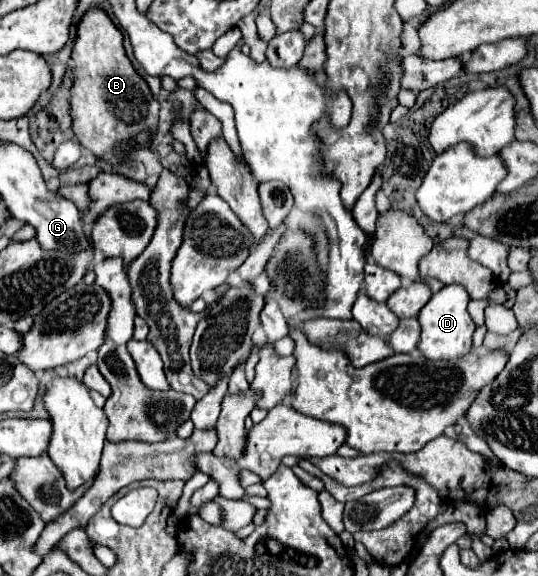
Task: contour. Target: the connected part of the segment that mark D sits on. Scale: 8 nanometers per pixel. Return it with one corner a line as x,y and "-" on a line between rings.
459,284
443,286
437,294
431,296
431,300
423,306
417,320
421,324
421,338
419,338
419,350
429,360
451,360
469,354
471,350
471,336
475,332
475,324
467,312
469,294

